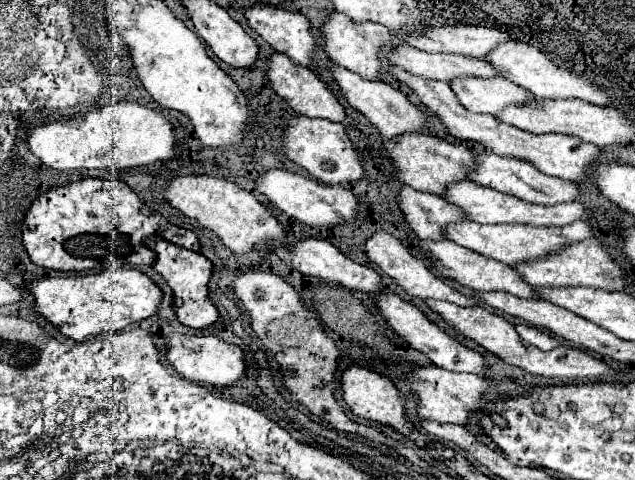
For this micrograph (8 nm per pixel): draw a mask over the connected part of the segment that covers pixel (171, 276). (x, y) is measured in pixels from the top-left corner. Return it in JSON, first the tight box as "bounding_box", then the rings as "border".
{"bounding_box":[150,238,220,328],"border":[[[150,238],[150,246],[154,246],[154,252],[158,254],[156,262],[154,262],[154,270],[160,272],[166,282],[170,284],[170,288],[174,290],[174,306],[176,306],[176,314],[178,320],[190,328],[210,328],[218,318],[220,312],[218,308],[212,304],[210,296],[208,296],[208,284],[212,278],[212,270],[214,264],[206,260],[206,256],[198,254],[198,252],[190,252],[182,246],[174,246],[170,242],[164,242],[164,238]]]}

